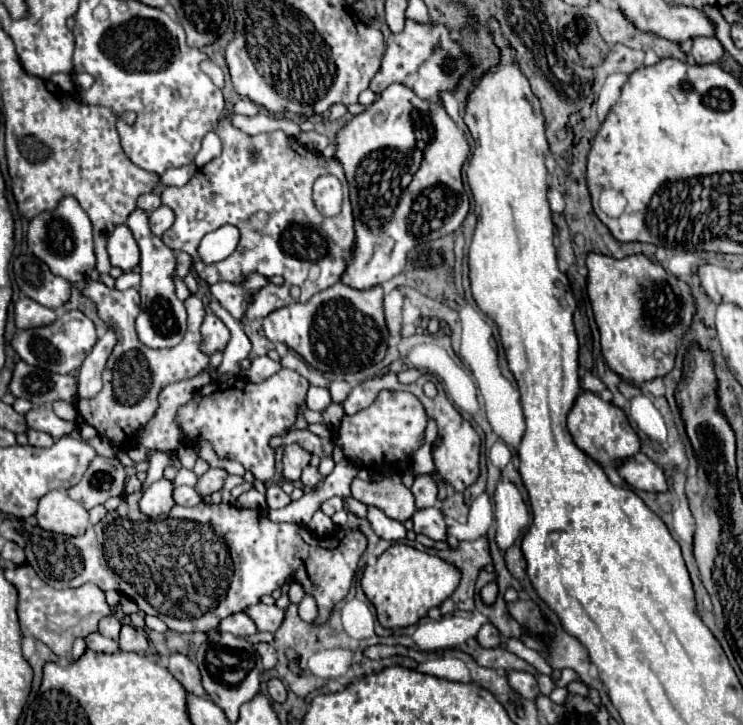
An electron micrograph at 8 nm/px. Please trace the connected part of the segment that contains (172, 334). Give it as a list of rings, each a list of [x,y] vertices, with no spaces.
[[[135,210],[129,220],[127,226],[131,228],[139,248],[141,248],[141,262],[139,262],[139,274],[141,274],[141,312],[135,320],[137,324],[137,336],[141,340],[141,344],[145,344],[147,348],[171,348],[177,346],[187,330],[187,314],[185,314],[185,306],[183,302],[175,296],[175,284],[173,284],[173,276],[175,276],[175,252],[171,248],[167,248],[163,244],[163,240],[159,236],[155,236],[149,230],[149,220],[147,214],[143,210]]]

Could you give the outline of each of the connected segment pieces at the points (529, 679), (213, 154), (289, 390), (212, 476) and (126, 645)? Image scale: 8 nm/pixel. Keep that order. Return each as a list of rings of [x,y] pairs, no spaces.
[[[511,670],[511,672],[507,672],[507,680],[509,680],[509,686],[513,690],[517,690],[523,698],[527,698],[527,700],[535,700],[537,698],[539,686],[537,686],[537,678],[531,672]]]
[[[211,130],[211,132],[205,134],[205,138],[203,138],[201,150],[199,150],[197,156],[195,156],[195,166],[197,166],[197,168],[205,166],[205,164],[211,162],[213,158],[217,158],[217,154],[221,154],[221,140],[219,140],[219,136]]]
[[[281,368],[261,384],[253,384],[243,376],[211,382],[187,406],[179,408],[177,422],[191,446],[199,440],[209,440],[221,458],[237,460],[257,480],[269,482],[275,472],[275,452],[269,448],[269,438],[293,426],[307,388],[309,382],[289,368]]]
[[[219,468],[207,470],[203,476],[199,476],[199,480],[197,480],[197,484],[195,484],[197,494],[201,494],[201,498],[207,498],[209,494],[221,490],[227,476],[229,476],[229,474],[227,474],[225,470],[219,470]]]
[[[123,626],[121,636],[119,636],[119,648],[123,652],[145,652],[149,646],[145,632],[133,628],[133,626]]]

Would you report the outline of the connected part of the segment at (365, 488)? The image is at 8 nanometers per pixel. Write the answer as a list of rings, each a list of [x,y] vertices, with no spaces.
[[[397,474],[383,476],[377,482],[363,482],[355,478],[351,482],[351,496],[363,504],[381,508],[389,518],[405,522],[415,514],[415,500],[411,490],[401,482]]]

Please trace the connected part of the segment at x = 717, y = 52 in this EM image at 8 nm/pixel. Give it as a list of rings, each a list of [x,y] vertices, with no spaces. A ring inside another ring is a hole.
[[[701,36],[693,40],[693,48],[691,48],[691,56],[695,58],[697,64],[711,64],[711,62],[719,62],[723,56],[723,46],[721,42],[713,36]]]

